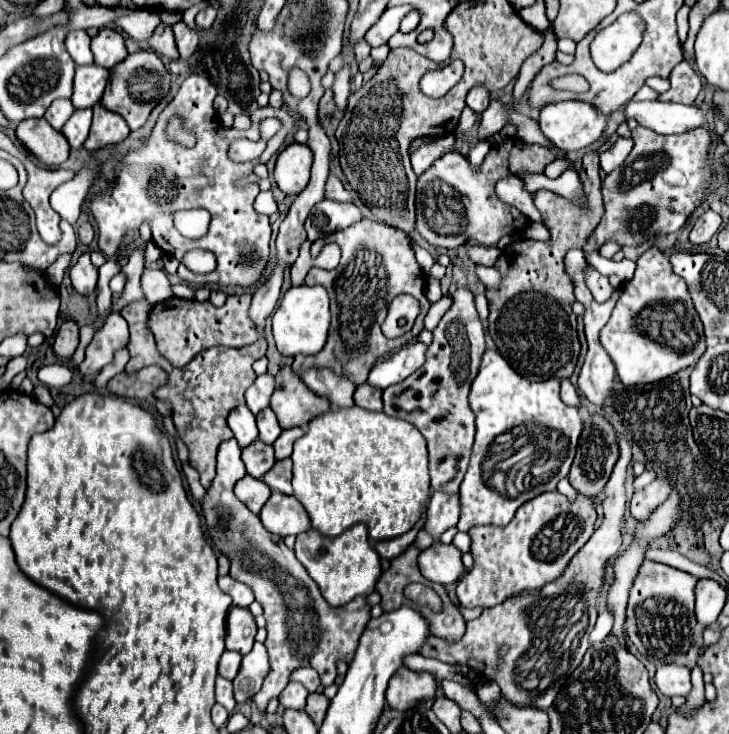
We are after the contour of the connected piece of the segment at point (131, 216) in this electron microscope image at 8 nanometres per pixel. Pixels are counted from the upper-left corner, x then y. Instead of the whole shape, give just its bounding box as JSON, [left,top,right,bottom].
[90,75,296,287]

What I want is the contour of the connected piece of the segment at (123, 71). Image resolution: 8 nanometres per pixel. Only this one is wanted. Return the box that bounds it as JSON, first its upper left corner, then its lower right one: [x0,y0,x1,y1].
[102,51,170,131]

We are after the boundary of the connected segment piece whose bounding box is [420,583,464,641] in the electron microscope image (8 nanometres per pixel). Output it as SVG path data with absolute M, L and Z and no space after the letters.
M430 583L430 587L440 595L442 599L442 611L432 611L432 609L420 609L422 615L426 615L426 621L430 623L430 629L434 631L436 637L442 637L446 641L454 641L458 637L464 635L464 617L458 611L458 607L454 607L454 603L450 601L450 597L446 595L444 585L438 583Z

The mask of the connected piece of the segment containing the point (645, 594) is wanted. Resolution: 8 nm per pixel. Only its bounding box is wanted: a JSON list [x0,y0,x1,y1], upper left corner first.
[626,561,696,665]

